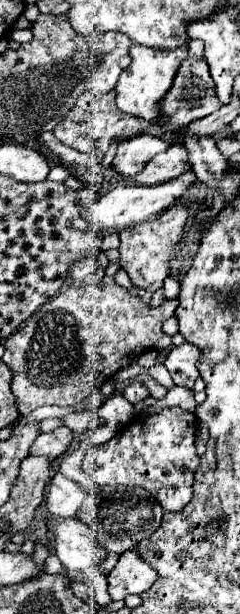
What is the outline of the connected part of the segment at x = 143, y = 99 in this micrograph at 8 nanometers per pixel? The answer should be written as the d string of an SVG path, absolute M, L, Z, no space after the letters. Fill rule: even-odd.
M188 41L182 43L178 49L154 49L152 47L142 47L142 45L132 45L130 47L130 57L132 63L130 67L120 75L116 83L116 105L120 111L142 117L142 119L154 119L158 117L158 101L162 95L170 89L172 79L180 67L180 63L188 57Z

